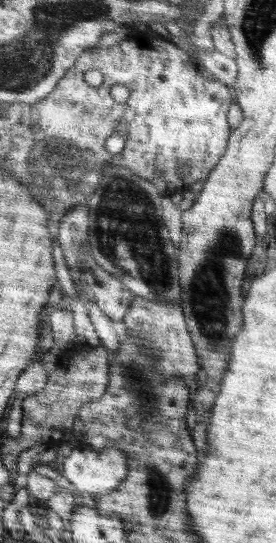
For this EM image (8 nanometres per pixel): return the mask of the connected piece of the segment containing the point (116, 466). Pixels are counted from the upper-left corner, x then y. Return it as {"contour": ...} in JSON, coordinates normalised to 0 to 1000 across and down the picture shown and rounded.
{"contour":[[[272,821],[246,842],[225,842],[210,853],[228,878],[268,893],[286,906],[322,912],[373,912],[424,901],[464,877],[460,836],[424,821],[395,821],[362,829]]]}

